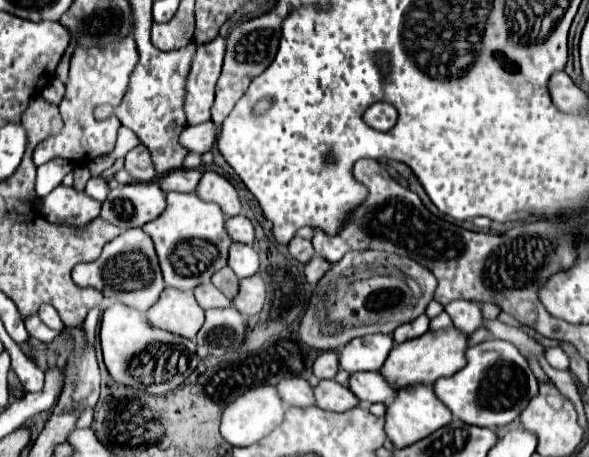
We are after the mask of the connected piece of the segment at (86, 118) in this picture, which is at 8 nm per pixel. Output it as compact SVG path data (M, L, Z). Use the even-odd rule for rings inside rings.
M128 35L124 41L110 43L106 47L92 47L92 49L82 49L76 47L72 61L70 61L70 73L66 81L66 95L62 97L60 105L60 115L64 121L64 127L58 135L50 135L44 139L36 151L34 151L34 165L40 167L42 163L50 159L68 159L72 163L82 161L92 161L100 155L106 155L114 149L116 143L116 131L120 127L120 121L116 115L110 115L104 121L98 121L94 117L94 109L98 105L112 105L118 107L122 101L126 89L128 89L128 77L138 63L138 51L134 37Z

